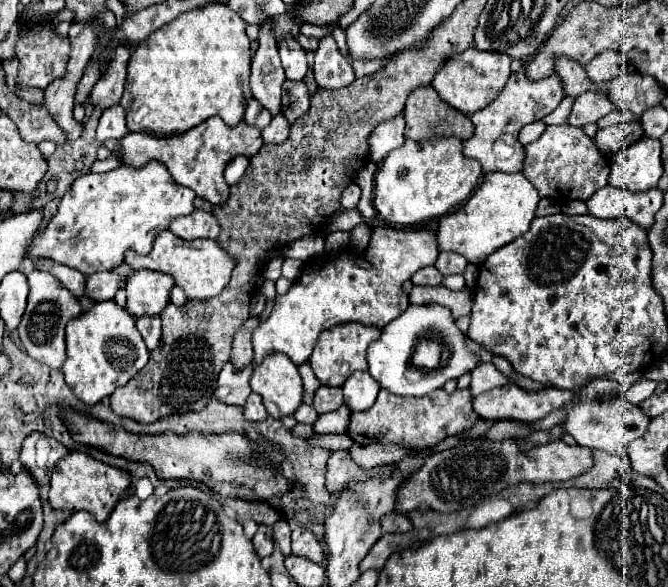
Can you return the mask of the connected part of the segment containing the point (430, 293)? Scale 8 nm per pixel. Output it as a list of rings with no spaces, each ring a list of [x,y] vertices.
[[[444,285],[440,287],[414,287],[410,291],[410,301],[420,305],[420,303],[438,303],[444,305],[452,311],[452,317],[464,317],[470,313],[472,307],[472,291],[468,287],[460,291],[452,291]]]

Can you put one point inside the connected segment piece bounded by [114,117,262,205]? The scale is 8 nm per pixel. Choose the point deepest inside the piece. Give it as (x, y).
(197, 158)

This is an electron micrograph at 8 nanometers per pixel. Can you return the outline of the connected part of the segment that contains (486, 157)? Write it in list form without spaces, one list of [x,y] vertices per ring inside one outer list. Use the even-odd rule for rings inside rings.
[[[520,69],[518,73],[512,73],[508,83],[500,91],[500,95],[490,105],[486,105],[484,109],[470,115],[470,121],[474,123],[474,135],[464,141],[464,155],[470,159],[478,159],[484,173],[520,171],[522,161],[524,161],[524,151],[522,151],[522,145],[518,143],[518,131],[524,125],[540,121],[544,115],[552,113],[558,107],[562,95],[564,93],[562,93],[558,75],[532,83],[526,79],[524,69]]]

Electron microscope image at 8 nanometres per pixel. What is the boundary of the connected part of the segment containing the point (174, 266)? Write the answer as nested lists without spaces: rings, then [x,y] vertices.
[[[170,231],[162,233],[156,239],[154,253],[138,255],[134,249],[128,249],[124,261],[132,269],[150,269],[150,271],[158,271],[158,273],[170,275],[176,281],[176,285],[186,293],[188,299],[210,299],[210,297],[216,297],[224,289],[224,285],[228,283],[230,273],[234,269],[234,261],[226,255],[226,251],[222,251],[218,247],[218,243],[214,239],[184,241],[184,239],[176,237],[176,235],[172,235]]]

